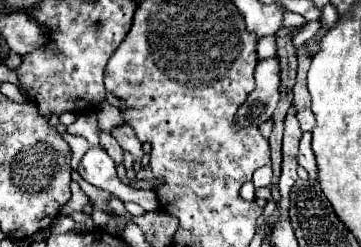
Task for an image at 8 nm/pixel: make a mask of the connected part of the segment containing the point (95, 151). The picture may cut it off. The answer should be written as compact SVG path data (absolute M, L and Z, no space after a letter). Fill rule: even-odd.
M98 145L98 147L90 147L84 155L84 159L80 161L78 173L94 187L100 187L112 195L116 195L120 201L132 201L142 205L146 211L156 211L160 209L158 197L154 191L138 191L136 187L126 187L120 183L120 179L116 177L116 165L112 161L112 157L108 157L108 153Z

